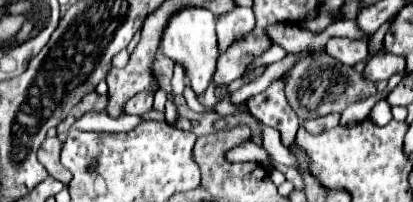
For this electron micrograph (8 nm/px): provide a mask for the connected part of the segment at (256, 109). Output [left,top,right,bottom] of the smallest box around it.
[246,80,300,148]

